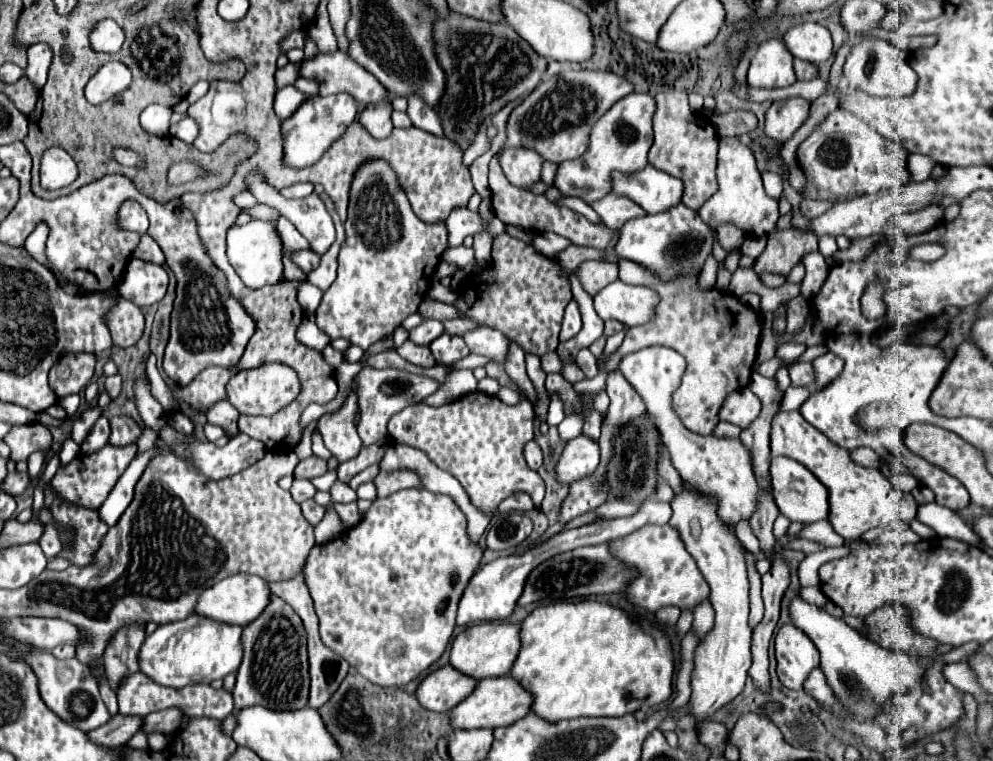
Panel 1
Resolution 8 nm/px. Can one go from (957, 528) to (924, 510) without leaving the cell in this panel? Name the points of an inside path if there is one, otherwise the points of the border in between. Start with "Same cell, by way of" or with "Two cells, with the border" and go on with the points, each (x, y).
Same cell, by way of (941, 523)

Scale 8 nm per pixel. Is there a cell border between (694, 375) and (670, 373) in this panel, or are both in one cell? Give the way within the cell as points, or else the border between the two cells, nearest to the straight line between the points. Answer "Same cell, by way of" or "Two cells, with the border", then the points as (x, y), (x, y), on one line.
Two cells, with the border (639, 350), (649, 346), (666, 346), (676, 350), (685, 357), (685, 373), (679, 388), (672, 395), (672, 405), (677, 414)

